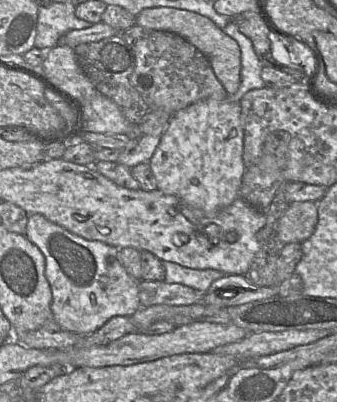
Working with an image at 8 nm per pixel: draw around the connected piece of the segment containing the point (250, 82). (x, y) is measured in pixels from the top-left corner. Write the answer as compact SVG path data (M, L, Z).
M230 21L222 30L238 43L241 50L240 86L233 95L229 95L229 100L240 102L248 91L265 87L261 78L263 64L256 55L251 40L239 30L235 23Z

